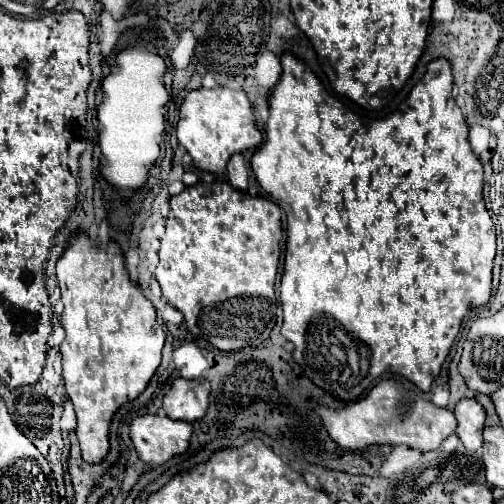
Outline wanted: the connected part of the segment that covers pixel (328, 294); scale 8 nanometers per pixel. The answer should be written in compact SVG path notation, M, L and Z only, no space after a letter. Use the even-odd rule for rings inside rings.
M290 54L282 56L282 76L268 96L270 118L266 124L266 142L252 156L252 172L264 192L274 196L280 208L288 218L288 240L286 240L286 260L284 274L280 280L280 302L284 310L282 336L294 344L292 358L300 364L302 372L324 392L336 396L336 400L356 400L364 390L378 378L388 372L408 378L416 388L428 392L432 382L438 378L444 360L450 354L450 348L458 336L464 316L472 308L486 306L492 294L492 264L496 256L496 236L494 222L484 208L482 198L482 164L468 144L468 126L456 100L452 98L452 70L448 60L440 58L428 64L426 76L402 102L398 116L384 120L368 120L356 116L346 108L338 98L332 98L314 72Z

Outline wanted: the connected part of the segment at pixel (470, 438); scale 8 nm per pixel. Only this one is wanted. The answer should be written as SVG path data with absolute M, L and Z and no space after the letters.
M464 398L456 404L456 420L458 420L458 438L468 450L478 450L482 446L482 430L486 412L474 398Z

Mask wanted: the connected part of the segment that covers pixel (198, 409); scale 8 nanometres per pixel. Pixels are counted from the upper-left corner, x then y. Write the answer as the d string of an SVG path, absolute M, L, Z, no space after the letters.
M176 378L164 396L164 414L172 420L194 422L200 420L208 410L210 384L206 378L186 380Z

